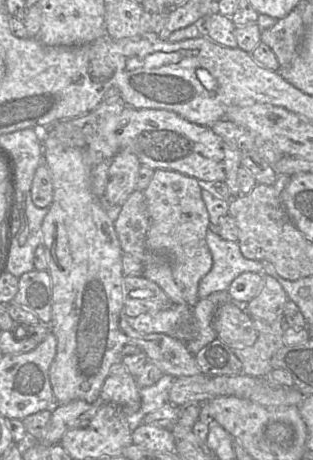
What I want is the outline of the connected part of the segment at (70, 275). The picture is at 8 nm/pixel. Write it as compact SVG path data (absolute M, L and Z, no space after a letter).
M43 134L42 149L43 163L49 170L53 186L53 199L47 208L41 230L42 245L46 249L48 261L47 272L52 282L52 319L50 323L44 324L50 325L57 341L56 354L49 367L50 384L57 404L74 400L88 403L97 401L111 367L121 361L122 350L126 345L139 347L148 361L174 378L202 374L186 341L163 333L142 334L127 323L128 316L124 313L123 252L107 209L92 192L90 175L93 167L85 161L84 152L62 144L55 137L44 137Z

